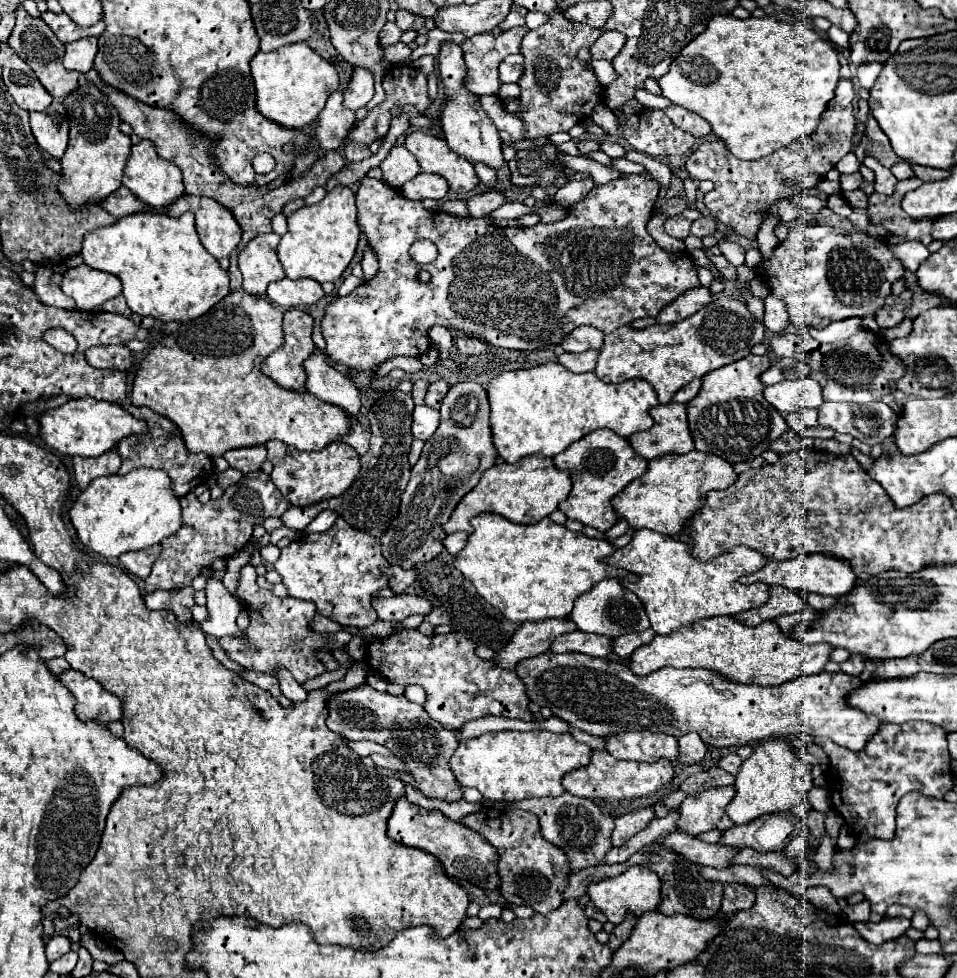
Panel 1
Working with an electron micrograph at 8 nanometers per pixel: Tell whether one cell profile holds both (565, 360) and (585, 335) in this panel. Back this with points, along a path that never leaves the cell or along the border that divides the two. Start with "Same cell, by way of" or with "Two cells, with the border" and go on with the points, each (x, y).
Two cells, with the border (560, 352), (582, 353), (586, 352), (586, 350), (591, 349), (599, 351)

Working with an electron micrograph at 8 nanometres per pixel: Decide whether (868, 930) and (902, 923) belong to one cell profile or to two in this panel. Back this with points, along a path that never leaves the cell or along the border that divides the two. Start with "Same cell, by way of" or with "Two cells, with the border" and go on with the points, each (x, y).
Same cell, by way of (867, 933), (875, 933)

